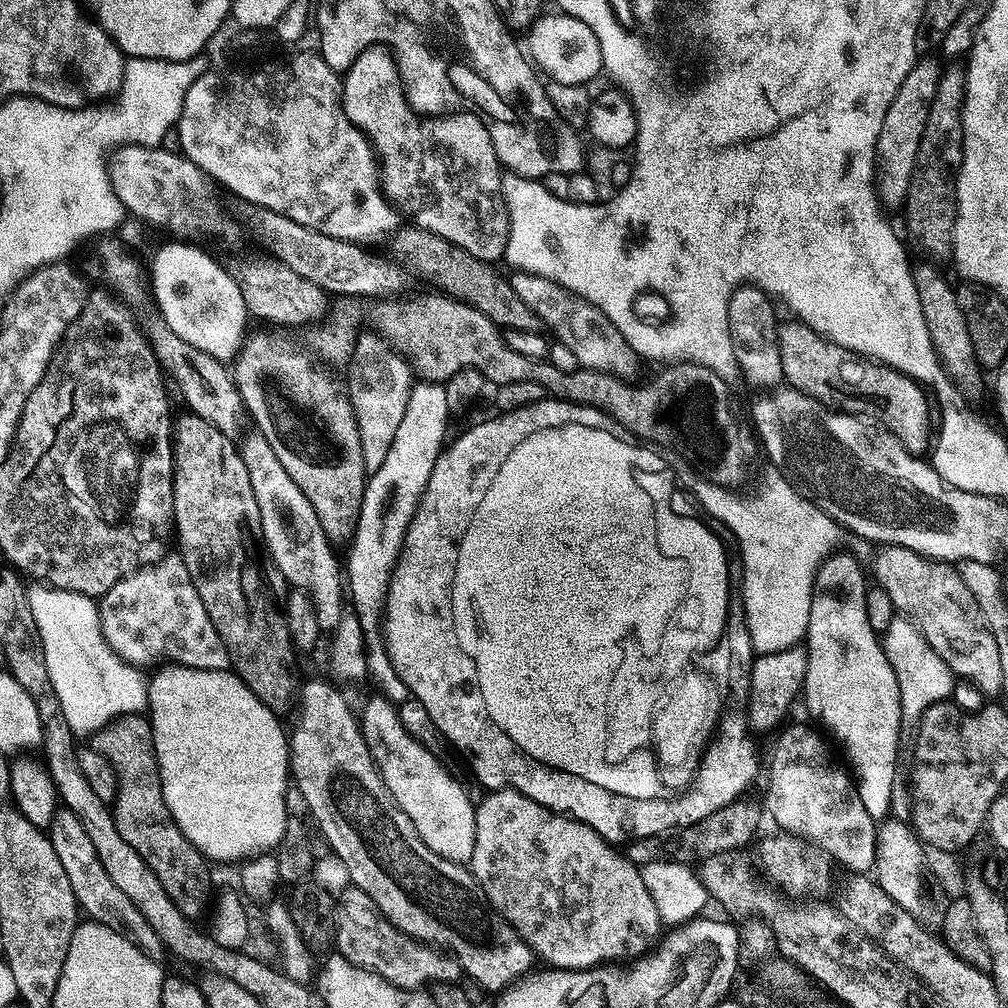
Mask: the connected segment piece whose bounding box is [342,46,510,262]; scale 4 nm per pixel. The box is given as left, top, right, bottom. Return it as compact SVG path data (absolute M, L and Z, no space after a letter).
M369 46L362 54L358 54L356 59L348 71L342 76L342 103L344 106L344 113L350 123L352 123L357 130L363 132L368 138L368 143L371 144L373 152L376 153L378 167L380 169L380 179L382 181L382 191L393 205L401 213L413 216L415 227L425 228L434 234L438 234L442 238L446 238L446 242L450 242L454 246L462 246L462 250L466 250L470 254L474 254L474 258L482 258L489 262L499 261L504 255L504 247L508 241L508 233L510 231L509 219L502 211L502 201L500 199L500 177L502 175L502 165L499 158L496 156L494 150L494 142L490 142L490 134L484 126L484 121L479 115L468 112L453 111L447 116L436 116L435 118L421 119L417 113L412 111L408 104L408 97L405 96L403 87L400 83L400 71L396 69L396 61L391 51L385 50L380 46Z

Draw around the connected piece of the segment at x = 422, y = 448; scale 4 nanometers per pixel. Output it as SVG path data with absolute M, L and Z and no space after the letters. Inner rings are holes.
M413 383L410 402L406 402L406 414L402 414L402 423L394 434L394 446L390 446L382 466L367 477L360 516L350 536L352 549L348 552L348 564L346 560L346 592L350 597L350 608L362 626L368 671L373 677L376 675L383 695L397 706L409 699L410 693L388 657L388 643L382 627L384 604L388 600L392 571L404 548L406 530L424 496L426 482L430 482L430 470L434 470L434 462L438 462L446 447L444 435L448 432L448 411L450 405L443 383Z

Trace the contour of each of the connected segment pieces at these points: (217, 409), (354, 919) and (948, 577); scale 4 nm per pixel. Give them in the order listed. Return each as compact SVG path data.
M161 327L161 332L152 337L155 344L155 355L161 367L172 374L173 380L180 386L180 396L188 403L187 411L191 415L202 418L214 426L222 434L231 438L238 437L240 432L240 416L245 415L244 403L236 389L232 373L226 367L225 361L211 357L200 349L195 349L189 342L178 338L167 327Z
M348 886L335 901L334 948L339 956L346 958L354 967L375 972L395 988L420 990L425 987L427 980L456 982L462 976L455 960L435 947L402 934L380 915L372 899L355 886Z
M893 544L881 547L876 556L876 580L889 594L895 611L911 620L934 646L938 658L946 662L953 677L976 688L984 698L996 696L1006 682L1002 678L1002 658L991 628L982 619L978 601L972 596L959 571L951 563L930 560L914 550Z

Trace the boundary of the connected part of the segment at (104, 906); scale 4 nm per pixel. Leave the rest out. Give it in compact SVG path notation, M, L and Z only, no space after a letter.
M61 807L52 819L51 828L46 835L52 841L54 854L58 854L58 862L62 862L62 870L66 872L66 879L70 882L70 890L74 894L79 911L95 923L107 926L115 925L116 904L123 905L125 898L110 882L106 870L102 870L102 862L98 862L98 854L94 850L94 842L86 835L86 826L78 820L69 808Z

